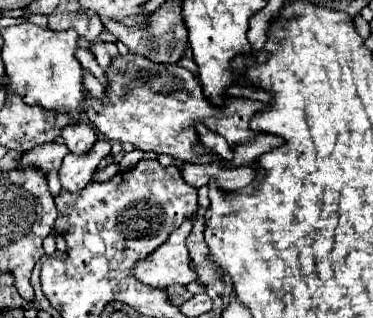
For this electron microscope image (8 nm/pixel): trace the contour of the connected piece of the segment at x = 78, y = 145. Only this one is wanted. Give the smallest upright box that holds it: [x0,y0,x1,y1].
[62,124,98,154]

